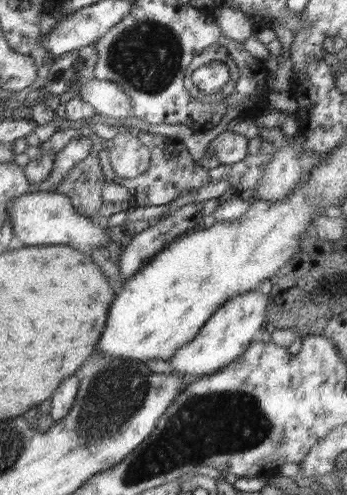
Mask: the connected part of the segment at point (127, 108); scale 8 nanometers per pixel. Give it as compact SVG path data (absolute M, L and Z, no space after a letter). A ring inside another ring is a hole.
M94 78L82 84L77 95L88 102L101 116L123 120L134 114L130 96L118 85L105 80Z

